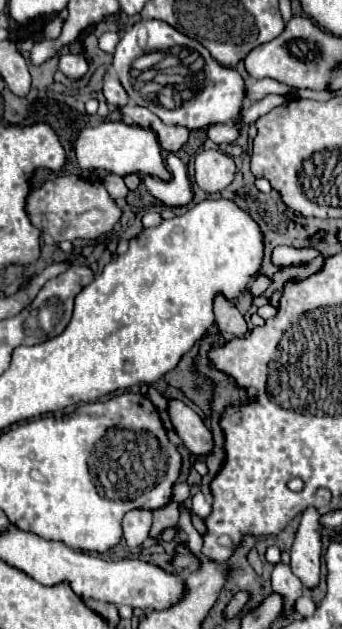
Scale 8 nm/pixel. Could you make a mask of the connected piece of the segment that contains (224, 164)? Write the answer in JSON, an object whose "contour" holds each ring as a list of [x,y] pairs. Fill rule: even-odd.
{"contour":[[[204,150],[196,156],[196,184],[212,194],[224,190],[234,180],[234,162],[220,150]]]}

